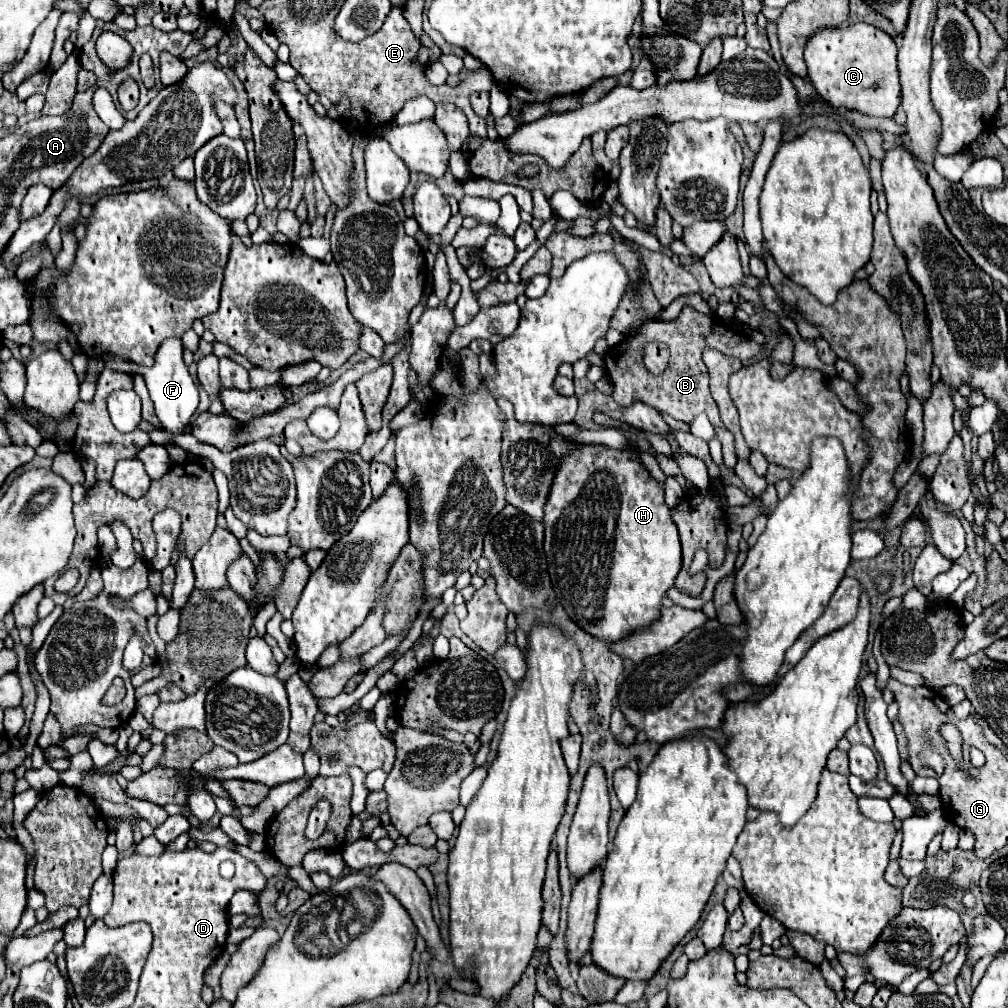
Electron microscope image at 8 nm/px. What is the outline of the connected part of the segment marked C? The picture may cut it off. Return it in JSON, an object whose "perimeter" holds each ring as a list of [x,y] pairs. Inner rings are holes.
{"perimeter":[[[870,24],[824,28],[808,40],[804,50],[808,78],[830,106],[844,106],[876,118],[892,118],[900,106],[896,54],[892,36]]]}

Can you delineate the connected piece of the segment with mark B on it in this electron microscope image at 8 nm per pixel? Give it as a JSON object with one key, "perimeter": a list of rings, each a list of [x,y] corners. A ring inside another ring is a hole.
{"perimeter":[[[684,308],[676,320],[672,320],[672,322],[666,322],[666,320],[646,322],[640,328],[640,334],[626,338],[622,344],[608,348],[608,352],[604,354],[604,366],[606,366],[608,378],[614,386],[614,400],[620,406],[632,406],[634,402],[642,402],[642,404],[656,408],[658,412],[666,412],[672,418],[682,420],[686,424],[704,412],[710,418],[710,424],[714,426],[714,432],[722,442],[722,452],[724,452],[722,458],[724,458],[726,468],[734,470],[736,460],[738,460],[734,454],[734,436],[730,430],[724,428],[724,424],[718,416],[718,406],[716,406],[714,398],[710,396],[708,370],[702,362],[704,348],[716,348],[718,352],[726,352],[728,356],[740,358],[742,362],[750,360],[752,356],[756,356],[760,352],[760,344],[756,344],[748,336],[744,336],[736,330],[730,330],[728,326],[722,326],[716,318],[706,316],[694,308]],[[650,340],[660,340],[670,350],[670,364],[664,370],[664,374],[660,374],[660,376],[652,376],[642,362],[644,344]]]}

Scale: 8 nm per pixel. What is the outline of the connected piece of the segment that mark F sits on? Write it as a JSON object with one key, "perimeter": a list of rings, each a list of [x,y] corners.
{"perimeter":[[[170,338],[160,346],[160,350],[156,354],[156,364],[152,368],[138,366],[138,364],[132,364],[132,362],[124,362],[118,356],[104,356],[104,364],[112,370],[142,374],[144,380],[146,380],[146,386],[150,390],[150,398],[154,402],[154,408],[156,408],[156,416],[160,418],[164,430],[170,432],[170,434],[176,434],[176,436],[184,434],[186,426],[190,424],[194,410],[198,408],[198,390],[196,390],[194,380],[188,374],[188,368],[182,360],[182,342],[178,338]]]}

